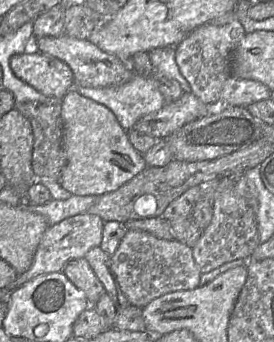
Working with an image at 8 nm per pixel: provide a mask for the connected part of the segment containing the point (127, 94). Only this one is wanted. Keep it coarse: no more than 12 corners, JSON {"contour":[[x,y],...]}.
{"contour":[[136,73],[118,86],[74,85],[127,131],[165,105],[158,81]]}

